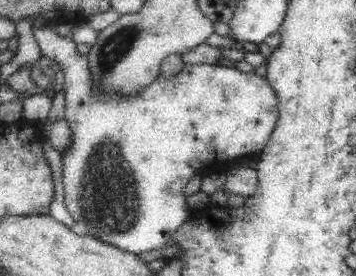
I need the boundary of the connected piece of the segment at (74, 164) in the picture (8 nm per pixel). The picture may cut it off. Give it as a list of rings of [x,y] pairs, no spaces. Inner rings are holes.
[[[37,16],[32,20],[33,36],[37,40],[40,48],[41,56],[49,57],[54,60],[58,67],[63,68],[65,74],[65,99],[66,111],[65,120],[69,124],[70,131],[72,131],[72,146],[68,149],[62,165],[63,186],[65,190],[64,202],[66,207],[77,223],[87,225],[89,229],[88,235],[94,237],[103,243],[114,245],[123,251],[140,255],[144,251],[153,251],[163,249],[166,246],[171,246],[176,243],[174,235],[180,227],[190,219],[191,208],[186,203],[186,196],[184,189],[191,179],[193,173],[201,173],[206,175],[213,171],[226,171],[226,162],[229,157],[243,157],[243,158],[256,158],[265,149],[271,134],[281,117],[280,100],[277,97],[277,92],[271,88],[269,81],[266,77],[259,77],[255,73],[243,73],[234,67],[219,66],[217,64],[205,65],[187,65],[183,66],[183,70],[177,77],[173,79],[164,79],[159,75],[153,84],[149,85],[141,94],[137,94],[132,98],[123,98],[123,96],[93,96],[90,93],[91,75],[89,74],[88,57],[81,57],[77,53],[76,44],[69,38],[64,38],[52,29],[48,20],[43,19],[42,16]]]

